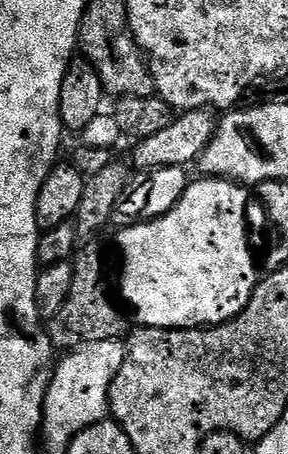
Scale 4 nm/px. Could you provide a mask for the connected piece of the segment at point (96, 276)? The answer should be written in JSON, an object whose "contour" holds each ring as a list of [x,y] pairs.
{"contour":[[[96,244],[77,247],[71,261],[73,282],[61,309],[54,313],[46,324],[46,335],[51,347],[75,350],[83,344],[93,344],[103,340],[120,340],[125,335],[124,316],[112,305],[108,292],[104,289],[104,256]]]}

